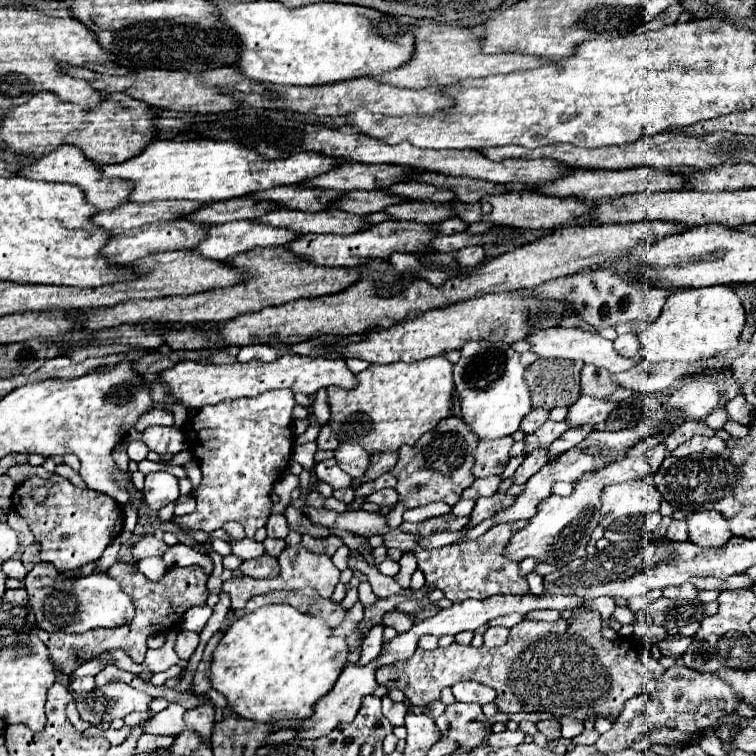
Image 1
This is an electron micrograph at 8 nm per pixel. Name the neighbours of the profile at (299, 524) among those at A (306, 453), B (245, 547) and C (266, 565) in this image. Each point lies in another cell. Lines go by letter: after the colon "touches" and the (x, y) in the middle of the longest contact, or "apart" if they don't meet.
A: apart
B: apart
C: apart

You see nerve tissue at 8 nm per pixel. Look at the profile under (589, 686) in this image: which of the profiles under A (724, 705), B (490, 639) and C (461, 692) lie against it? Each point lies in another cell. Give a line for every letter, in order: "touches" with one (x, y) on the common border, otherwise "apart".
A: touches (630, 699)
B: touches (500, 645)
C: touches (481, 683)

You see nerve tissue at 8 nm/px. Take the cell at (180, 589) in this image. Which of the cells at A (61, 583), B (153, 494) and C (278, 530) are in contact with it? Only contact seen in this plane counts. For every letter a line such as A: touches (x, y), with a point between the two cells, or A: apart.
A: touches (99, 627)
B: apart
C: apart

